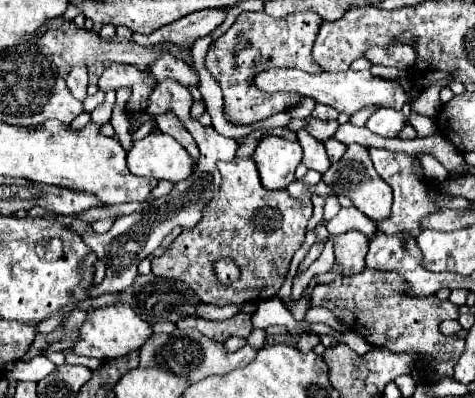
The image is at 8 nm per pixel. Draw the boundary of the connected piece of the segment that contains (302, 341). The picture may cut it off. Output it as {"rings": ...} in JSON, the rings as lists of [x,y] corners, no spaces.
{"rings":[[[303,334],[303,336],[299,336],[295,348],[301,350],[301,352],[309,352],[309,350],[313,350],[317,344],[319,344],[319,336],[315,336],[315,334]]]}

